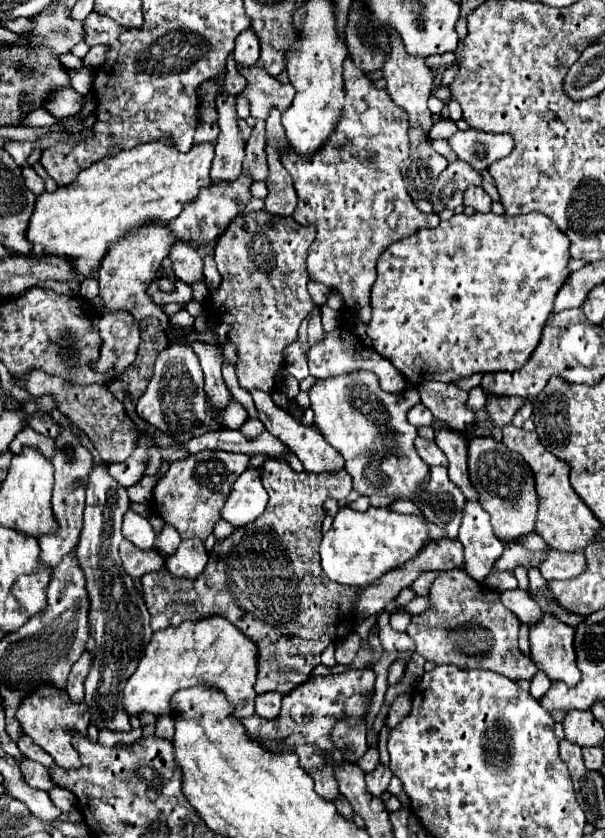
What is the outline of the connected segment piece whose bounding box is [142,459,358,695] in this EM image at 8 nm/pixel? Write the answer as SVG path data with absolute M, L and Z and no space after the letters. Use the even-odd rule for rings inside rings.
M266 459L262 465L262 485L270 495L270 501L266 505L266 511L252 521L252 525L244 525L244 529L236 529L232 535L218 539L214 549L210 551L208 565L196 581L176 581L176 577L168 575L168 569L160 569L156 573L146 573L142 577L144 587L144 599L146 607L152 615L152 629L160 631L166 627L176 627L182 621L188 619L202 619L210 615L222 615L230 623L234 623L238 629L242 629L258 647L260 653L260 673L256 683L256 693L276 691L276 693L290 693L308 677L312 675L312 669L320 665L320 653L338 641L336 627L340 621L344 621L354 611L354 599L356 599L356 587L336 585L324 577L324 571L320 569L320 555L318 545L322 541L322 521L324 521L324 501L334 499L346 499L346 495L352 491L352 477L344 469L340 473L294 473L290 465L282 459ZM268 547L280 547L280 553L284 553L282 565L278 559L270 555Z

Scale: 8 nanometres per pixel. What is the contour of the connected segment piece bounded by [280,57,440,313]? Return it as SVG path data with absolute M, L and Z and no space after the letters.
M350 57L346 59L344 65L344 93L346 99L344 99L344 109L340 111L340 121L336 123L332 137L328 137L328 141L324 143L324 149L320 149L320 153L314 153L312 157L300 157L298 153L292 153L286 147L280 159L286 171L292 175L294 189L298 193L298 205L292 217L299 225L316 227L316 239L308 249L310 279L324 283L330 289L338 289L338 293L344 299L350 299L348 305L356 313L358 309L370 303L370 289L376 281L376 261L380 253L384 253L384 249L392 245L392 241L396 239L396 231L390 225L398 225L398 227L402 225L404 233L408 227L410 229L408 235L412 235L420 229L434 229L440 223L440 219L436 213L418 211L404 187L400 167L410 153L408 113L404 113L404 109L394 105L386 89L376 89L376 85L366 77L366 73L360 67L354 65Z

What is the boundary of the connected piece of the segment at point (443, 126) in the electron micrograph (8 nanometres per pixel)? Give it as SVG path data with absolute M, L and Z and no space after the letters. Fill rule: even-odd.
M438 119L432 125L432 129L428 131L428 135L430 135L430 139L448 139L456 131L458 131L458 127L456 127L456 123L452 119Z

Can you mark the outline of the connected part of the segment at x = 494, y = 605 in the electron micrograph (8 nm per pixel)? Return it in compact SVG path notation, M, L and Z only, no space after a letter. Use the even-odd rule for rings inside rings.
M460 569L440 571L428 593L432 607L412 617L408 635L416 643L416 651L436 665L452 663L462 669L488 669L512 681L530 681L536 675L536 665L518 649L520 619L502 605L500 593L472 581Z

